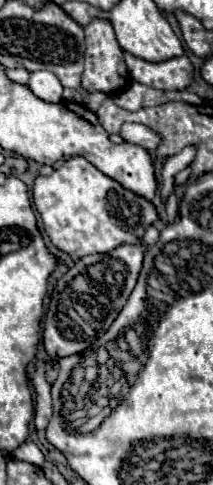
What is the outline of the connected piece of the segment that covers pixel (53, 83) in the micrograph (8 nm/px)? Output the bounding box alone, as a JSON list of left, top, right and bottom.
[26,71,62,103]

